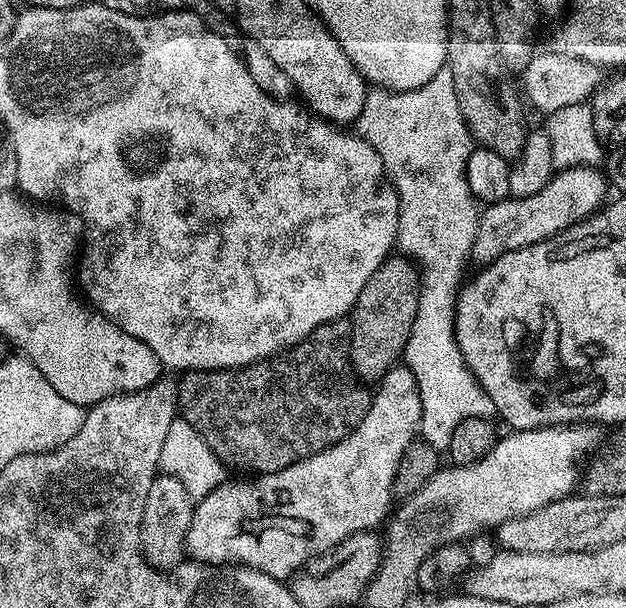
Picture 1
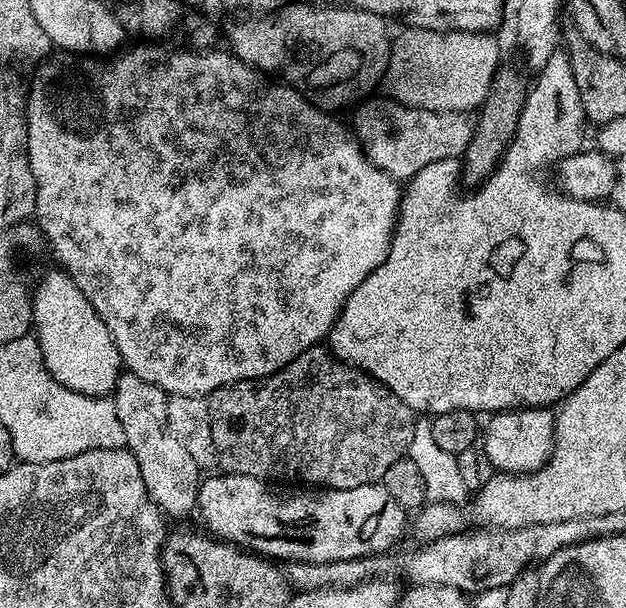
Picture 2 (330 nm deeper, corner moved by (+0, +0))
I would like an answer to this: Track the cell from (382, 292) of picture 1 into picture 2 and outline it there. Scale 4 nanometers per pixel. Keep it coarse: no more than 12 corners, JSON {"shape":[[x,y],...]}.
{"shape":[[497,68],[462,157],[463,183],[492,177],[516,137],[530,80]]}

